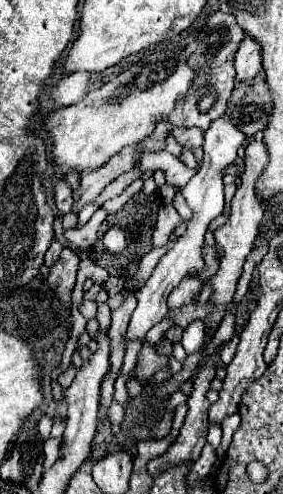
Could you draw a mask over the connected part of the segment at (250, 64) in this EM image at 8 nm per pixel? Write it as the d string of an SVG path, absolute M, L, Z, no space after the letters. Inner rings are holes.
M245 36L239 50L235 52L235 70L237 70L237 80L247 80L255 78L261 72L261 46Z

